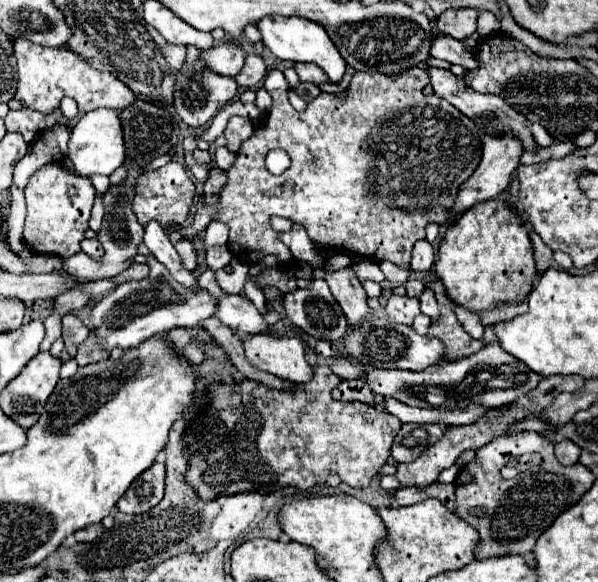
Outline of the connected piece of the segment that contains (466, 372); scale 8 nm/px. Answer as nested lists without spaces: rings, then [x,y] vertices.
[[[486,344],[480,352],[460,358],[456,362],[442,362],[436,366],[428,366],[428,370],[408,372],[408,370],[378,370],[378,368],[360,368],[358,364],[350,362],[348,358],[334,358],[332,366],[334,374],[340,378],[364,378],[374,394],[380,396],[394,396],[396,400],[418,406],[418,408],[464,408],[468,404],[482,404],[488,408],[498,408],[514,402],[522,394],[528,394],[532,388],[538,386],[540,378],[532,372],[524,362],[508,354],[498,344]]]

